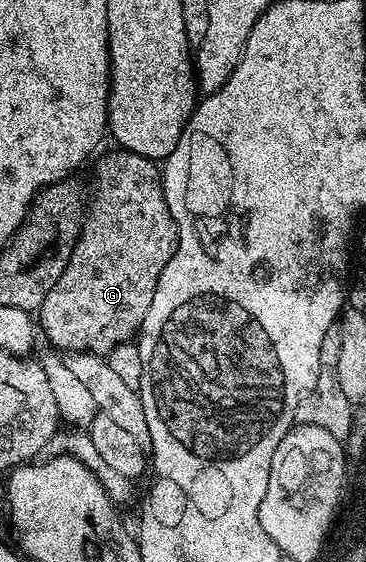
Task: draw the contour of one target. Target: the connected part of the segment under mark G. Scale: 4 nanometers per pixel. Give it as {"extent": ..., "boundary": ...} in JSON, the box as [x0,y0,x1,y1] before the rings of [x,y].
{"extent":[38,148,178,355],"boundary":[[[117,148],[115,152],[106,154],[96,165],[80,238],[70,255],[70,263],[66,263],[66,271],[62,271],[62,279],[54,283],[38,310],[43,336],[45,333],[50,344],[68,353],[87,351],[107,355],[114,347],[131,342],[146,319],[146,311],[150,311],[158,279],[178,247],[178,231],[166,203],[157,162],[134,155],[129,149]]]}

